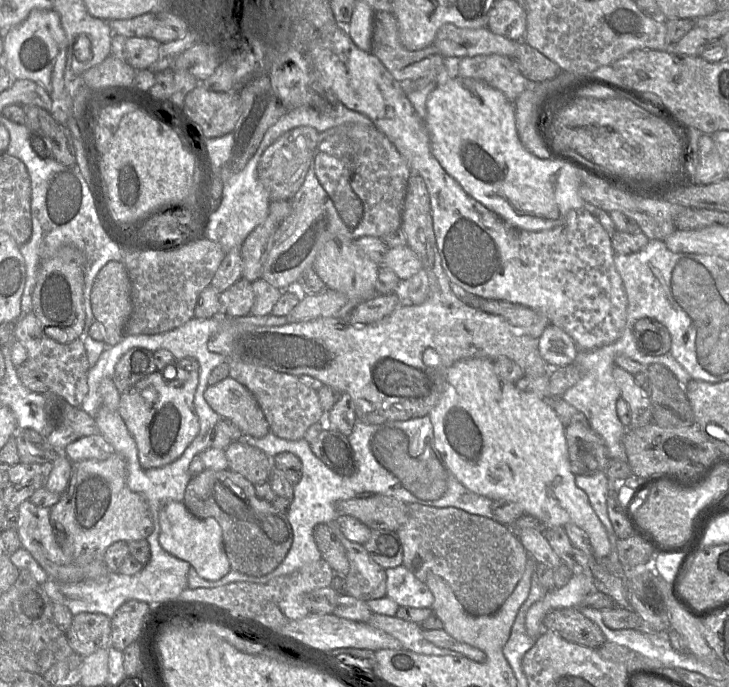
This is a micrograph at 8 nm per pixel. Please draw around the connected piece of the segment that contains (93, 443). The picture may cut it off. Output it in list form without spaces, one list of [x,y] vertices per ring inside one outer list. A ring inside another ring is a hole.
[[[102,434],[81,436],[65,447],[64,454],[72,463],[82,460],[104,460],[114,452],[112,445]]]

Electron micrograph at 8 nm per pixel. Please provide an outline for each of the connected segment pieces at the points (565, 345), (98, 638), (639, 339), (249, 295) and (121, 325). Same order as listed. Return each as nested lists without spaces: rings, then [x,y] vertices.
[[[549,325],[540,335],[538,349],[541,357],[554,369],[572,364],[578,353],[573,339],[555,325]]]
[[[98,613],[74,615],[66,637],[73,651],[81,657],[89,656],[99,649],[110,649],[111,618]]]
[[[653,318],[637,320],[633,334],[639,350],[649,356],[660,356],[670,352],[671,336],[668,329]]]
[[[240,279],[227,290],[219,294],[221,313],[230,318],[249,315],[254,304],[252,283]]]
[[[110,261],[100,270],[92,287],[90,301],[95,321],[100,322],[105,329],[103,342],[107,347],[116,345],[125,337],[126,325],[132,313],[131,282],[123,263],[120,261]]]

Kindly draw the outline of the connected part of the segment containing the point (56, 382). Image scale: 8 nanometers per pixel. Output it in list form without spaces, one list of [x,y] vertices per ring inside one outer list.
[[[33,312],[18,318],[14,325],[14,337],[27,350],[30,367],[47,386],[47,394],[63,397],[74,407],[81,407],[87,392],[87,375],[90,369],[88,357],[82,339],[62,344],[48,337]]]

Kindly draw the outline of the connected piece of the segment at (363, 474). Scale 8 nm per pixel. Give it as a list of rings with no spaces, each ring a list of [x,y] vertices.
[[[429,416],[397,420],[382,424],[365,424],[357,420],[348,436],[356,461],[356,471],[351,476],[341,476],[328,468],[311,450],[310,443],[302,438],[286,440],[271,431],[262,438],[243,435],[237,441],[262,450],[271,459],[281,452],[291,452],[302,462],[302,476],[293,485],[293,499],[287,511],[287,519],[292,529],[292,545],[282,563],[272,572],[263,576],[249,576],[230,570],[216,581],[201,578],[191,566],[188,571],[188,587],[217,588],[234,582],[266,584],[271,580],[292,574],[305,565],[321,558],[316,546],[313,530],[318,524],[334,523],[338,518],[336,504],[343,500],[370,495],[392,496],[406,504],[423,504],[438,508],[456,507],[470,514],[493,519],[493,500],[476,494],[450,472],[434,447],[433,426]]]

